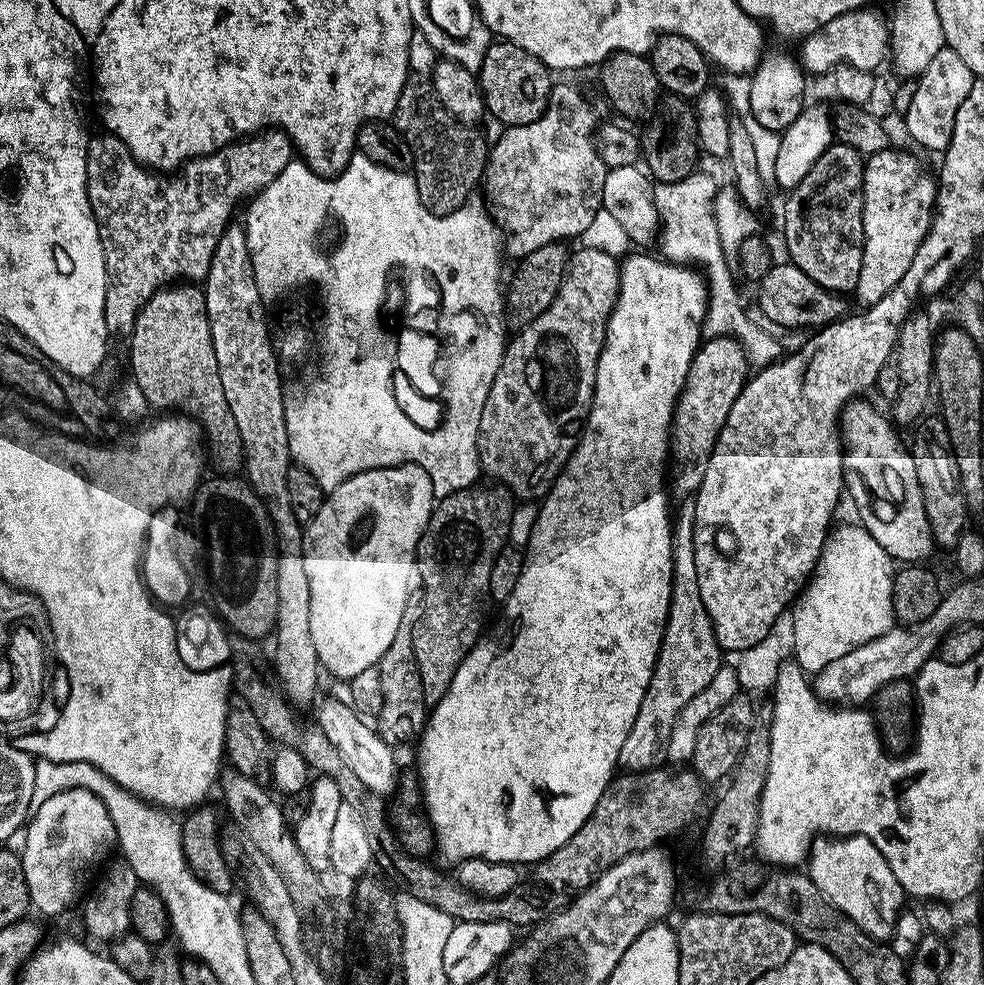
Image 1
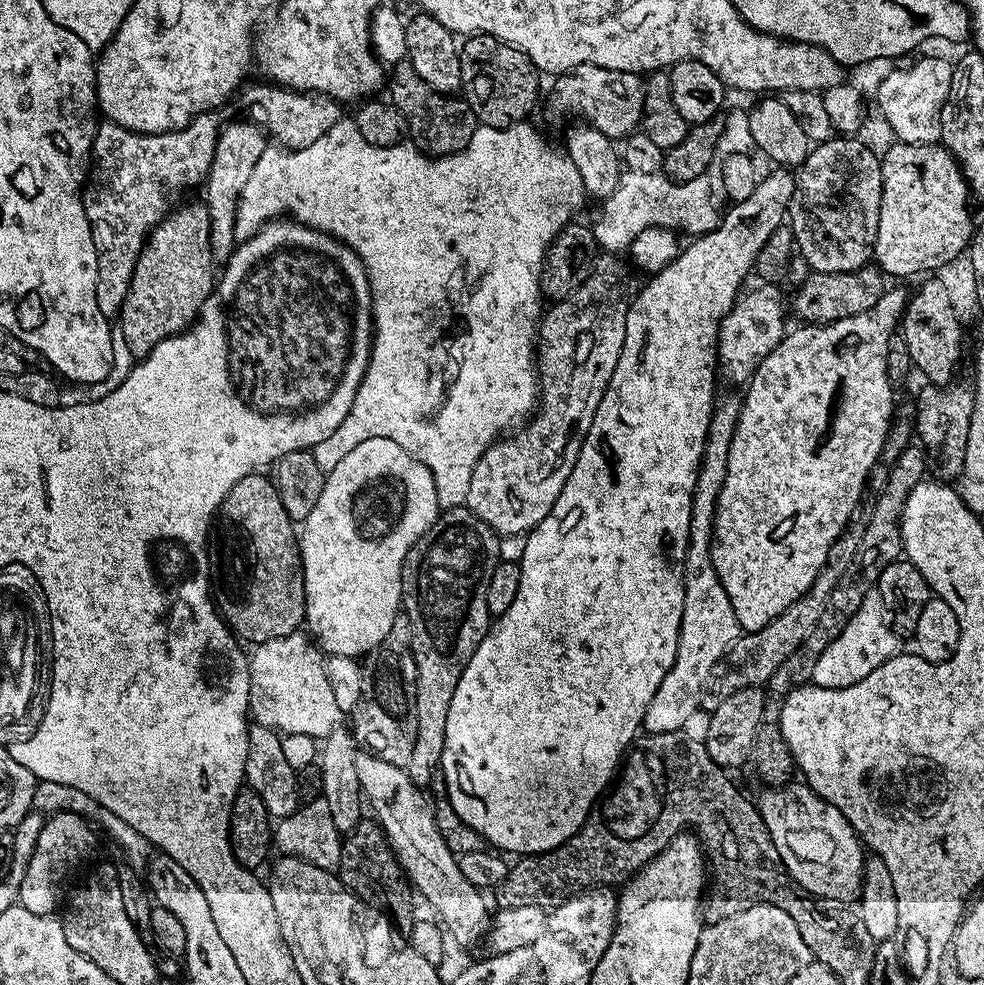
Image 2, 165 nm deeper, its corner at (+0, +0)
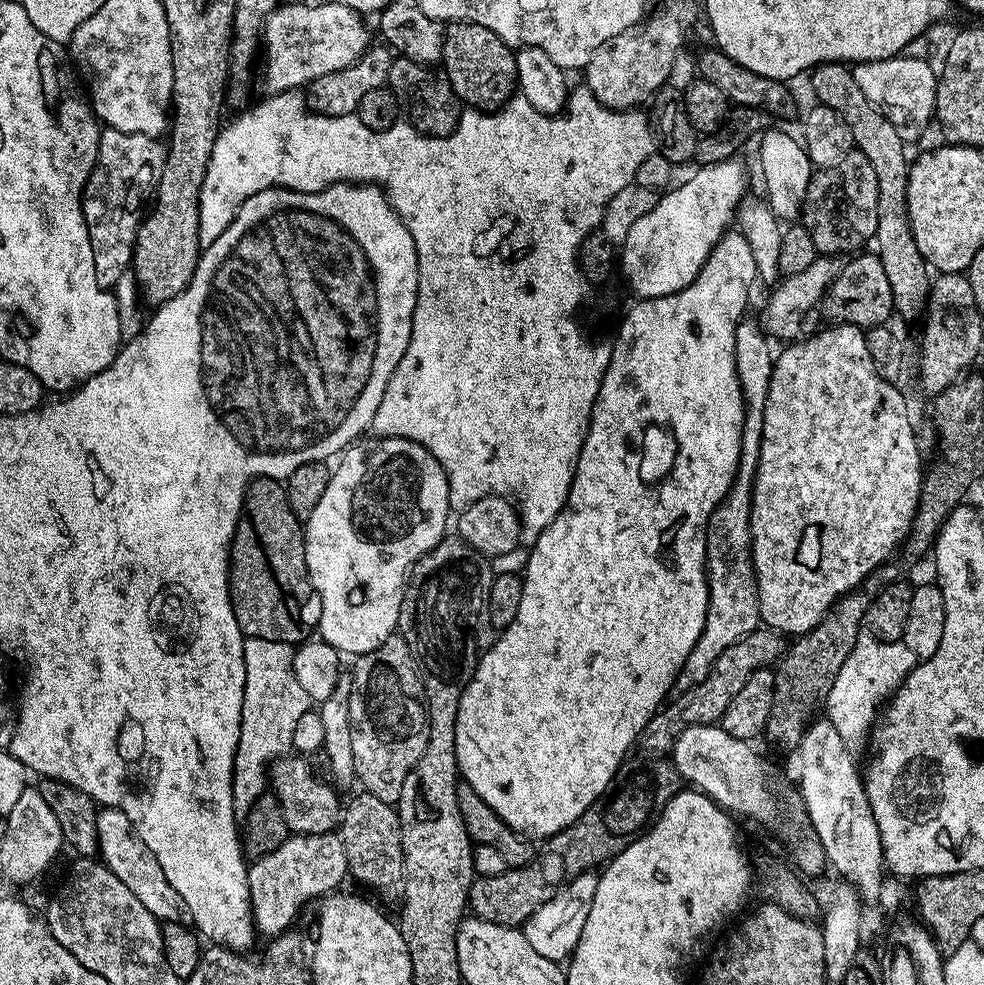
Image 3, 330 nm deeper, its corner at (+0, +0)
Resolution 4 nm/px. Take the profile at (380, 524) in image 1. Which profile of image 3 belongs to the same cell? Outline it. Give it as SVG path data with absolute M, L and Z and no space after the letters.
M381 436L379 438L361 439L344 449L339 457L340 465L333 467L332 477L325 494L319 499L314 510L309 514L309 518L304 524L304 545L306 546L306 566L308 567L308 577L312 580L312 587L320 592L320 632L319 639L325 640L330 646L334 646L341 654L349 652L353 658L368 655L375 648L382 647L389 638L397 631L400 622L400 604L406 598L406 581L410 575L410 569L427 552L435 553L441 547L440 539L444 536L444 531L448 528L448 476L442 470L442 466L418 442L407 440L401 436Z

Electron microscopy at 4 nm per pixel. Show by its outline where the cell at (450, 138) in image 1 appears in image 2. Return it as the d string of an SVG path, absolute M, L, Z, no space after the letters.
M406 58L391 65L390 75L386 80L386 92L392 95L388 95L391 104L408 119L411 143L433 158L461 152L468 147L470 138L478 131L477 118L467 99L439 92L434 90L434 86L422 82L418 70L414 70L414 66Z

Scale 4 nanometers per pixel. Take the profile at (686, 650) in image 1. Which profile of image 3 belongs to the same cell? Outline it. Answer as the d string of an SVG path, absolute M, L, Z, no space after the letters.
M742 432L742 450L738 458L738 470L726 498L712 512L706 530L706 562L708 571L708 609L706 610L706 626L702 626L702 634L698 642L694 642L694 650L690 650L690 658L676 675L674 685L677 693L686 692L698 686L708 674L711 666L717 662L718 656L727 647L746 638L751 632L761 627L760 607L758 606L758 590L756 589L756 571L752 565L752 535L750 534L750 510L752 509L752 491L754 478L758 474L758 454L762 446L756 448L756 436L752 432Z

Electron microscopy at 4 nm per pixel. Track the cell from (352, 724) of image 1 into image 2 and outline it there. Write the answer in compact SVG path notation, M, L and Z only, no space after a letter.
M367 750L357 751L355 756L355 766L357 767L357 775L361 788L361 793L363 797L370 802L370 806L374 813L373 817L375 818L377 824L380 825L381 831L383 831L388 836L388 840L392 844L393 851L396 854L396 858L400 863L402 869L404 869L405 876L408 878L409 883L412 884L413 889L420 895L420 893L424 896L425 900L432 906L433 910L440 916L439 921L441 925L445 928L445 931L460 944L464 946L468 946L474 943L476 940L480 939L480 941L485 937L487 933L487 926L490 922L490 911L488 912L488 908L486 906L486 902L483 898L485 896L481 889L476 888L472 883L468 882L465 877L462 876L462 870L459 865L459 859L449 850L449 846L441 833L439 832L439 828L436 822L435 811L433 809L433 805L428 803L427 797L422 796L421 792L423 792L413 781L409 778L407 771L404 768L400 768L398 766L394 766L393 763L388 763L384 759L380 759L377 756L373 755L371 752Z

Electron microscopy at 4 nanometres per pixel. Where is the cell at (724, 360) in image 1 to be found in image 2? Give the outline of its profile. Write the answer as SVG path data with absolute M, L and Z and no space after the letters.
M757 283L757 288L749 287L747 291L736 297L736 305L728 311L726 318L720 323L720 333L716 339L716 359L721 377L740 386L747 385L758 366L780 345L786 335L784 328L784 308L786 312L786 296L775 284Z

